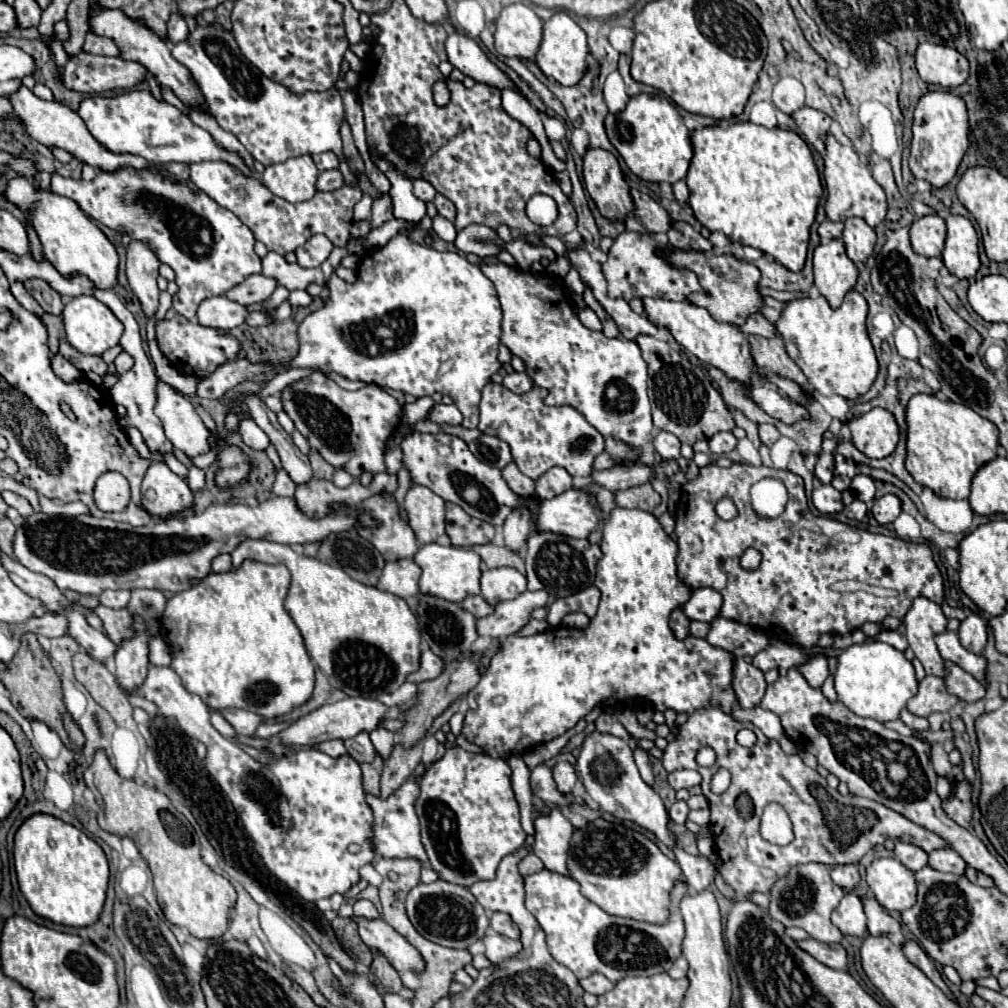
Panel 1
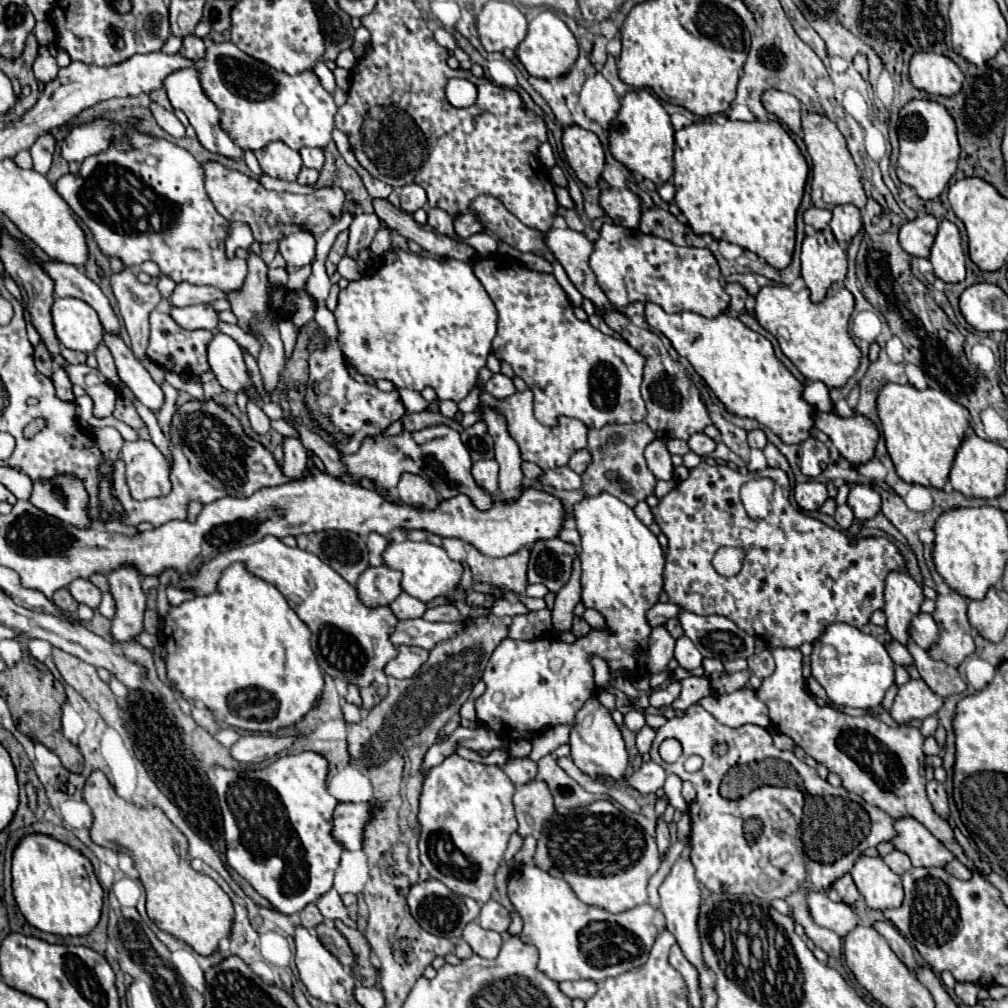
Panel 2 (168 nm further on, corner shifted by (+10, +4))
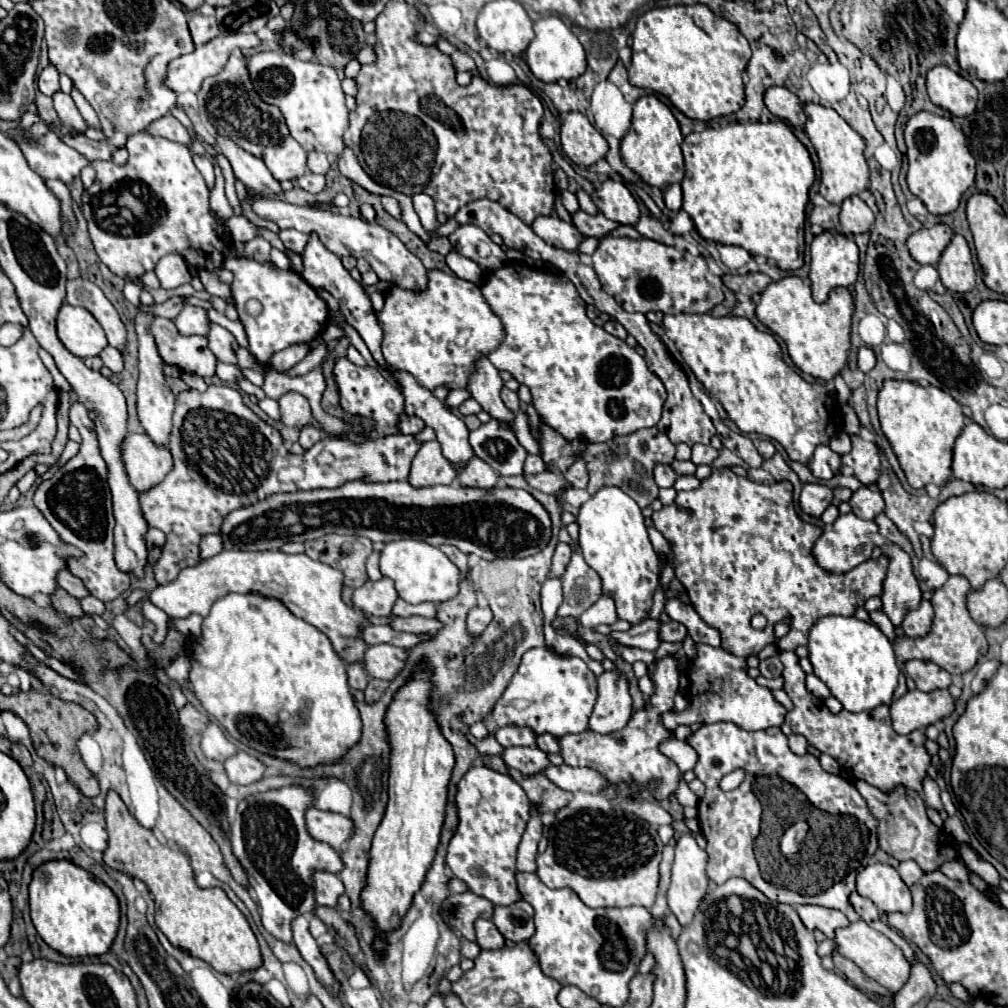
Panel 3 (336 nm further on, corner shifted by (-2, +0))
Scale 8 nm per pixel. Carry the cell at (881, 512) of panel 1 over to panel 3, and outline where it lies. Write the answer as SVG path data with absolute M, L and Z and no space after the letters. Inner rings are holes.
M862 485L858 491L854 491L854 495L848 503L852 507L852 513L862 519L876 519L884 511L882 493L874 491L866 485Z

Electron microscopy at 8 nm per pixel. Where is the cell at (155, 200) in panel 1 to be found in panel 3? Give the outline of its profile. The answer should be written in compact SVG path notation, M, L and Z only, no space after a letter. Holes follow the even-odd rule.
M138 131L128 137L126 149L128 161L124 165L116 165L112 161L92 161L90 165L96 171L96 179L92 187L84 189L82 193L80 209L88 223L88 231L98 257L102 259L102 263L108 265L112 273L134 279L144 271L154 269L164 255L176 253L184 257L184 261L192 269L192 275L202 281L204 289L210 295L226 299L230 295L230 285L222 283L218 279L218 273L222 271L224 253L228 253L230 247L230 237L224 223L216 219L210 211L210 189L202 173L196 169L188 147L176 141L168 141L166 137L154 137L146 131Z

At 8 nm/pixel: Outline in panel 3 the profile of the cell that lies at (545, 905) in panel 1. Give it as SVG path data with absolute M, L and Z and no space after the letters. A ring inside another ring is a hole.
M516 873L524 901L534 907L536 933L528 945L540 957L542 971L562 987L576 985L602 1005L620 1007L628 999L628 983L646 957L646 933L652 929L652 913L644 907L592 909L572 889L548 889L536 873Z

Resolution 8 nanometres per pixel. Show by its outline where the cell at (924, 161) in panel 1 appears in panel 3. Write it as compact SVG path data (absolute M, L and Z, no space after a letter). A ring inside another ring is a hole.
M920 111L912 115L904 129L906 145L908 145L908 189L924 201L930 213L944 215L952 213L962 193L974 183L976 163L966 147L966 137L948 117Z

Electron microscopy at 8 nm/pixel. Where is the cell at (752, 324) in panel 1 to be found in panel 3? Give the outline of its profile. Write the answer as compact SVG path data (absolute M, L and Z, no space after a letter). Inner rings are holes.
M602 237L592 255L594 271L602 289L620 301L624 311L662 311L662 313L710 313L724 301L722 277L712 275L702 255L690 255L652 239Z

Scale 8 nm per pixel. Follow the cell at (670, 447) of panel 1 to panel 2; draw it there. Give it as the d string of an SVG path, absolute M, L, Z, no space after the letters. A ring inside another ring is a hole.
M656 439L652 441L652 445L648 445L648 449L644 451L644 457L646 457L646 463L648 463L648 469L652 471L652 475L660 481L670 481L672 479L672 459L670 459L670 453L666 451L664 447L664 441Z

